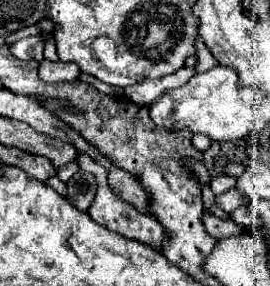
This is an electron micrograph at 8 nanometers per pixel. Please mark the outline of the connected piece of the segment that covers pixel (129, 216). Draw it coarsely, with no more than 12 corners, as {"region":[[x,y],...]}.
{"region":[[89,156],[81,170],[93,172],[99,190],[89,216],[113,232],[163,248],[157,218],[125,204],[107,184],[107,170]]}

